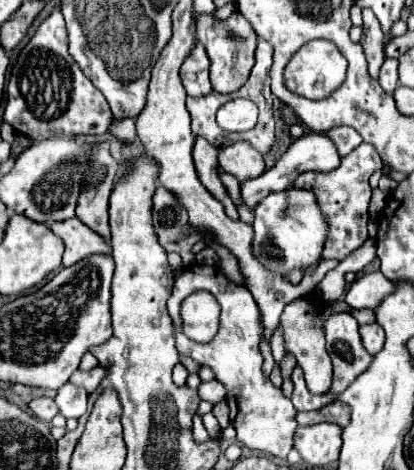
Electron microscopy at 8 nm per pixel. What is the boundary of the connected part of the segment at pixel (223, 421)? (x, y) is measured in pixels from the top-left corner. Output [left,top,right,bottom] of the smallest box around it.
[212,402,230,431]

